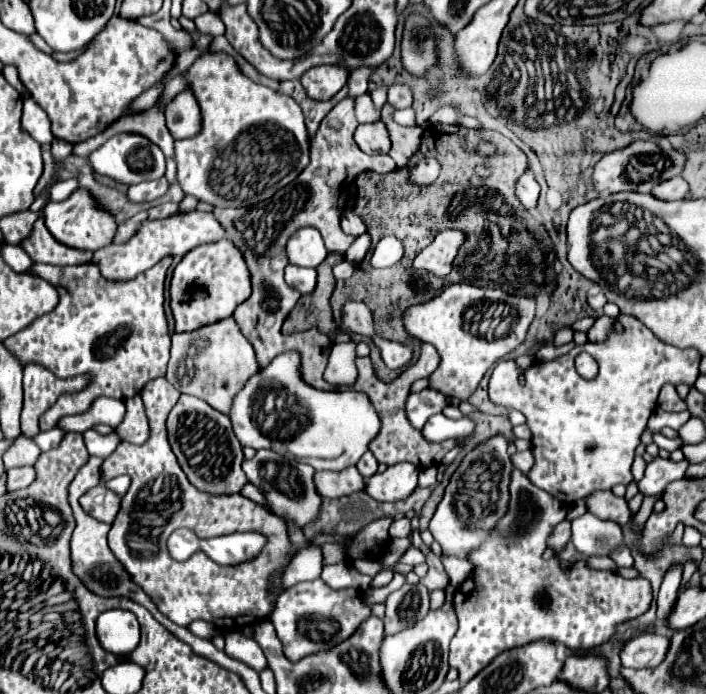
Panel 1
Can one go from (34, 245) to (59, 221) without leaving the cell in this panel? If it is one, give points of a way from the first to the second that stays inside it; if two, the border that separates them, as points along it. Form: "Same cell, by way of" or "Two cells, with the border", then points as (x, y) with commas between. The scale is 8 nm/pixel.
Two cells, with the border (41, 218), (49, 233), (59, 243), (73, 249), (92, 252)

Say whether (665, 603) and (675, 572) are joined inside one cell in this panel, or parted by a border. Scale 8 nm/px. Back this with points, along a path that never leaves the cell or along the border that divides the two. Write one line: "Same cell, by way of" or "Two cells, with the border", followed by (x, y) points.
Same cell, by way of (668, 601)

